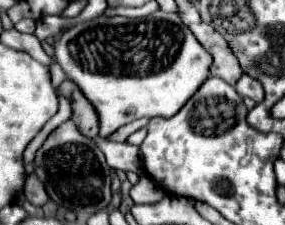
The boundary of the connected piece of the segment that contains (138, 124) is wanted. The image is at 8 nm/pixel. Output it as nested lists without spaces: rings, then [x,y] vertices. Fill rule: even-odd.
[[[137,119],[137,121],[131,121],[131,123],[127,123],[127,125],[119,127],[111,137],[107,137],[107,141],[125,141],[133,131],[137,131],[137,129],[145,127],[145,125],[147,125],[147,121],[149,121],[149,119]]]

